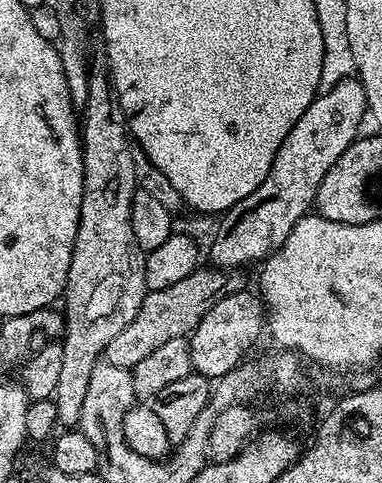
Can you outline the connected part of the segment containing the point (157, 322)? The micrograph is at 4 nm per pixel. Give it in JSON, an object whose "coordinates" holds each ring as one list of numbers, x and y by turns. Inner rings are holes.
{"coordinates":[[219,267,197,268,186,279,178,279,168,284,165,290,154,290,144,296,142,307,138,307,138,315,130,319,130,327,121,331,115,339,104,348,102,357,114,367,122,367,131,371,138,362,146,359,155,349,169,339,188,337,202,323,206,311,231,293,241,292,245,288,243,272,240,269,222,269]]}

